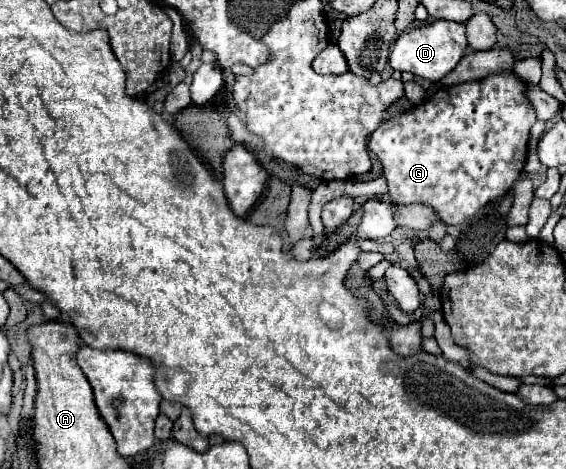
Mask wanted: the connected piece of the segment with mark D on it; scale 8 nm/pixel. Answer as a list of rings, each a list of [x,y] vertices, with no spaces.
[[[433,21],[431,25],[423,25],[423,27],[401,33],[391,49],[389,65],[395,71],[409,71],[417,77],[423,77],[429,81],[439,81],[455,69],[455,65],[461,61],[461,57],[465,53],[465,47],[467,47],[467,41],[465,41],[463,23]]]

